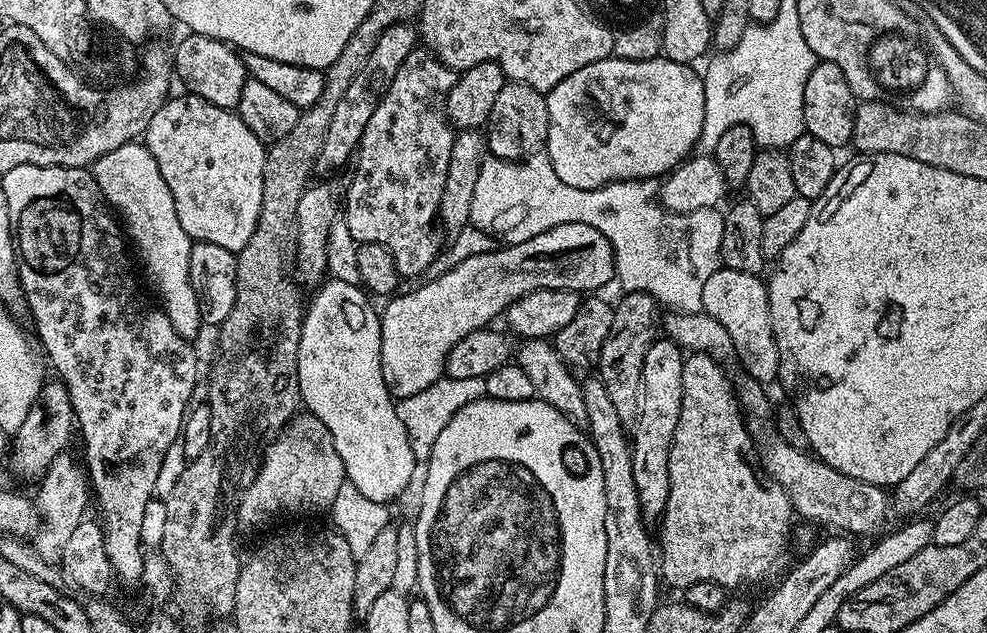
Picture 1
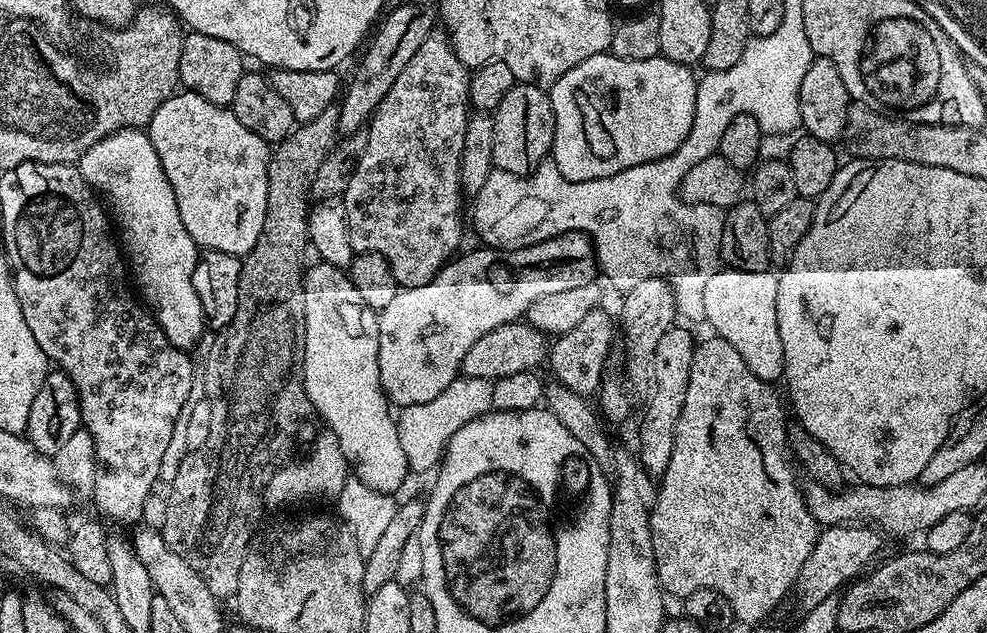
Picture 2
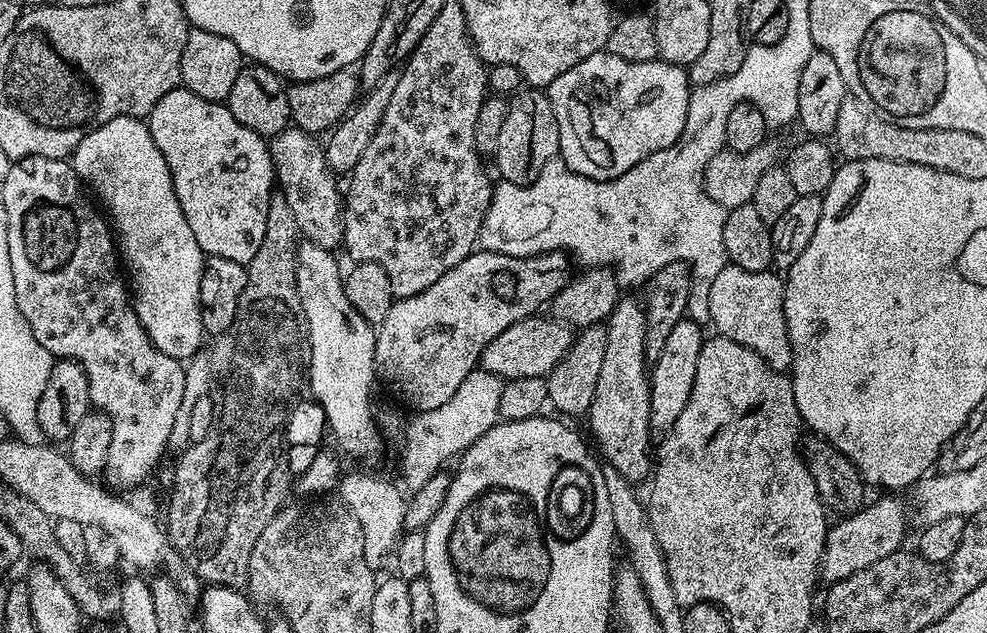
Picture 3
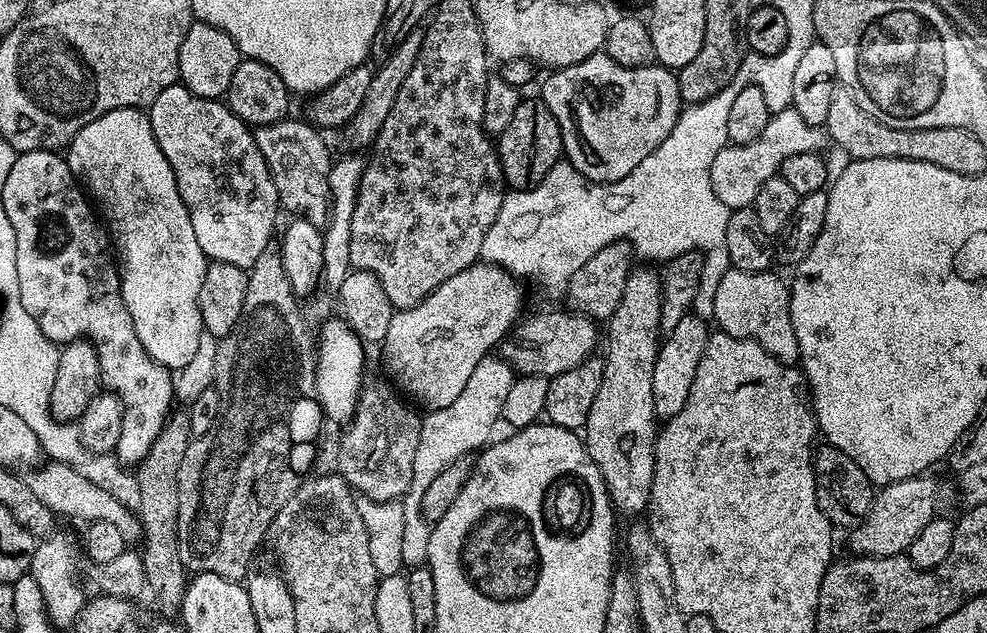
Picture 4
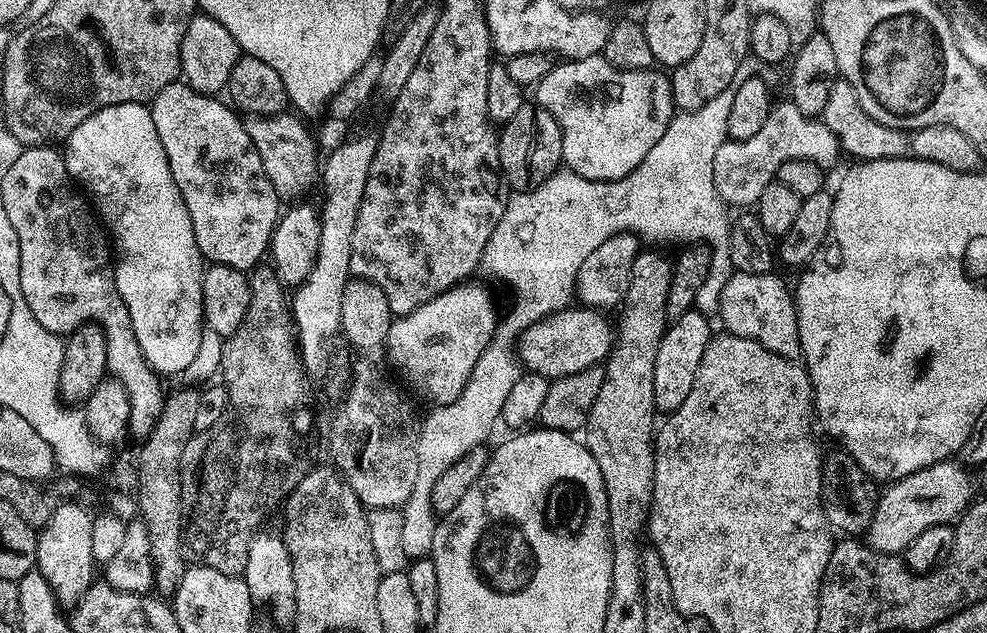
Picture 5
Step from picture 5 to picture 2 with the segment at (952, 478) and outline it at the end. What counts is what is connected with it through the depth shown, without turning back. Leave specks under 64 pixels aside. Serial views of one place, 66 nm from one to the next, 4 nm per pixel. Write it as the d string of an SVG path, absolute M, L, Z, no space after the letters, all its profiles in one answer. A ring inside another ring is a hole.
M833 524L825 527L816 540L814 550L810 550L810 558L806 558L806 566L802 566L796 579L794 600L796 596L799 611L805 613L814 610L818 602L837 595L841 589L853 583L879 554L880 540L881 533L867 524Z

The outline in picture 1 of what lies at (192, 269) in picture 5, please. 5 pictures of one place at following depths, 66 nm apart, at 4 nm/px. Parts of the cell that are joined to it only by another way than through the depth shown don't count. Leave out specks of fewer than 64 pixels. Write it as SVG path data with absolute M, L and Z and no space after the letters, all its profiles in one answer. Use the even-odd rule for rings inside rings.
M143 142L123 144L118 150L102 154L102 158L91 165L90 171L101 196L122 221L123 231L134 252L136 247L144 276L160 295L158 304L164 309L166 318L170 318L170 326L174 326L184 340L195 341L202 329L202 321L198 298L194 298L194 286L190 286L190 250L194 242L186 230L182 230L182 222L178 222L174 197L170 194L170 186L166 186L166 178L162 178L162 170L158 170L158 162L154 162L154 154L150 154Z

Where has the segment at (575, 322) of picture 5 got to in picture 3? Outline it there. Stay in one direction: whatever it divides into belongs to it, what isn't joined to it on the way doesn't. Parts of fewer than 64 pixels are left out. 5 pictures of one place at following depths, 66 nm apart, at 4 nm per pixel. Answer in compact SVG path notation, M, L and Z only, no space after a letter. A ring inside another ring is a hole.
M533 314L525 320L514 322L498 338L494 338L482 350L479 367L483 371L499 376L501 380L514 378L547 377L548 373L562 362L562 358L570 350L574 339L574 332L569 325L555 319Z

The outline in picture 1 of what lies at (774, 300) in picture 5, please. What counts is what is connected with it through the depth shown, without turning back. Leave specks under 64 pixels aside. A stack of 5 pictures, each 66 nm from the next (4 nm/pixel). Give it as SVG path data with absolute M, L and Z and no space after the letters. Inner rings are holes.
M719 267L714 274L710 274L710 279L706 281L706 286L702 286L703 311L712 316L718 322L722 322L726 334L730 334L730 342L734 342L736 351L735 359L740 360L740 364L747 375L752 376L759 384L771 385L771 380L775 381L780 374L780 355L778 354L778 342L774 342L774 330L770 322L770 302L768 301L768 285L757 274L746 274L742 270Z

